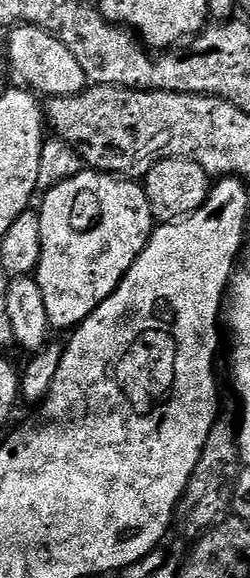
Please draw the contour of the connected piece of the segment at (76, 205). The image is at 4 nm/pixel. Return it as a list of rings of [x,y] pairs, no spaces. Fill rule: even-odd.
[[[83,171],[56,187],[45,190],[46,197],[40,204],[40,239],[42,254],[36,280],[40,295],[44,295],[44,307],[48,311],[51,330],[73,330],[81,325],[124,279],[124,275],[136,263],[136,259],[150,242],[150,234],[156,228],[153,211],[149,207],[145,188],[137,180],[109,173]]]

